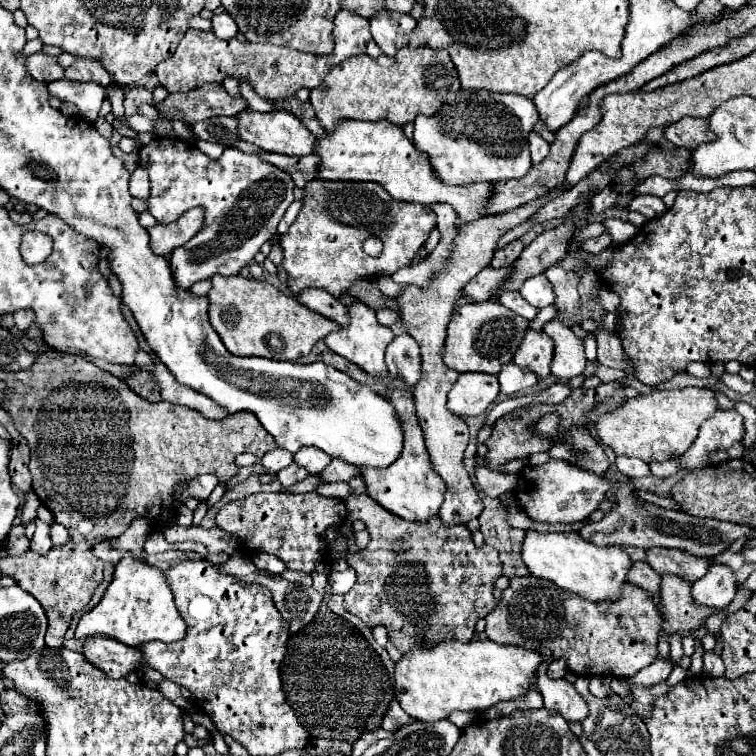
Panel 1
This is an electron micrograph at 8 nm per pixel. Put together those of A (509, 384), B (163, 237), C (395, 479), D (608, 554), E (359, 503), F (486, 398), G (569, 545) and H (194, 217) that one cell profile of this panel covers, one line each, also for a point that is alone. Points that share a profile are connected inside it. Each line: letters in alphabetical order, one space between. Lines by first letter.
A
B H
C
D G
E
F

